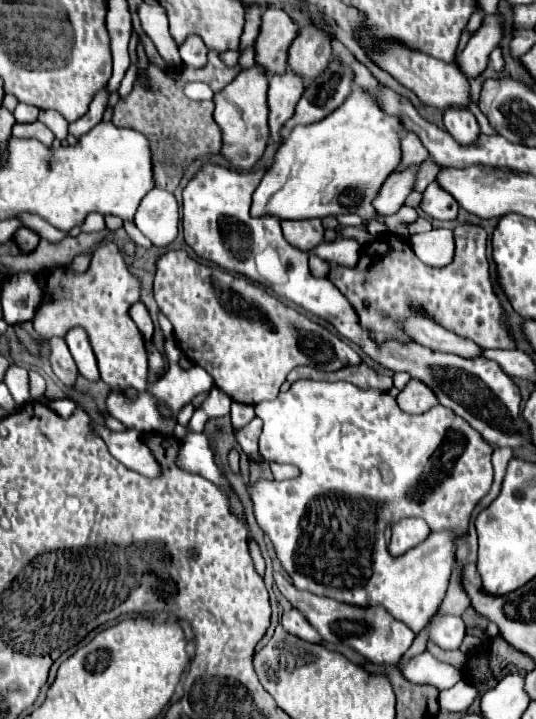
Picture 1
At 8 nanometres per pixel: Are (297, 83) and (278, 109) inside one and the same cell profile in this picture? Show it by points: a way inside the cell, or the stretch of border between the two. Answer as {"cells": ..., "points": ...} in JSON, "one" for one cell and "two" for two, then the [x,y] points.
{"cells":"one","points":[[287,96]]}

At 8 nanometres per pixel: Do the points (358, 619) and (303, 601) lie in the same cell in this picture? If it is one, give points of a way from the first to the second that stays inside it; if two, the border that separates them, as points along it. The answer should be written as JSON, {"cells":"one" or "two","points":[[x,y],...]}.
{"cells":"one","points":[[331,613]]}

